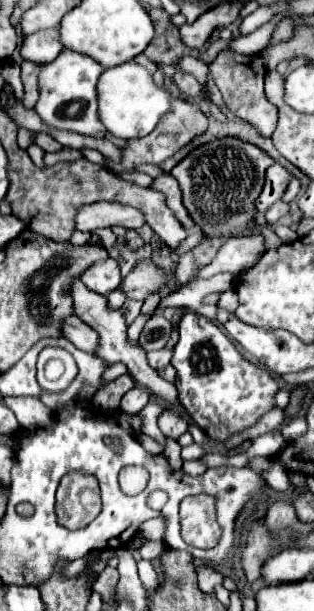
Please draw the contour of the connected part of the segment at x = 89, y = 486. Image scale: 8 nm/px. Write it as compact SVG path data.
M69 472L57 490L57 518L65 528L83 528L101 512L99 486L93 476Z

